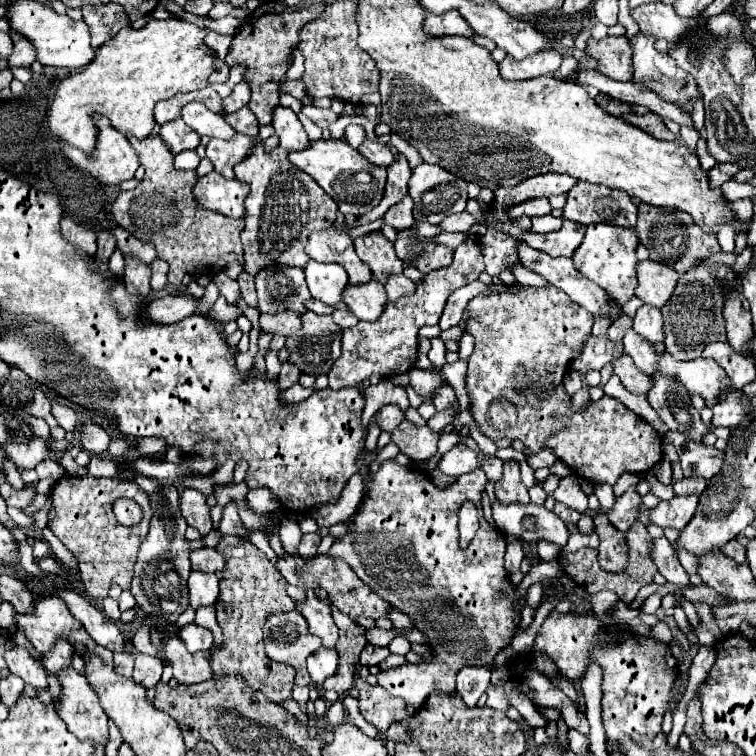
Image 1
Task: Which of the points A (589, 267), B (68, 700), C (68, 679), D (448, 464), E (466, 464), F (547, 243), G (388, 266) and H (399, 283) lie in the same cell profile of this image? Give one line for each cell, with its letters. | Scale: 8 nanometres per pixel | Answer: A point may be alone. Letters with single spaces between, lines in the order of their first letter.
A
B C
D E
F
G
H

